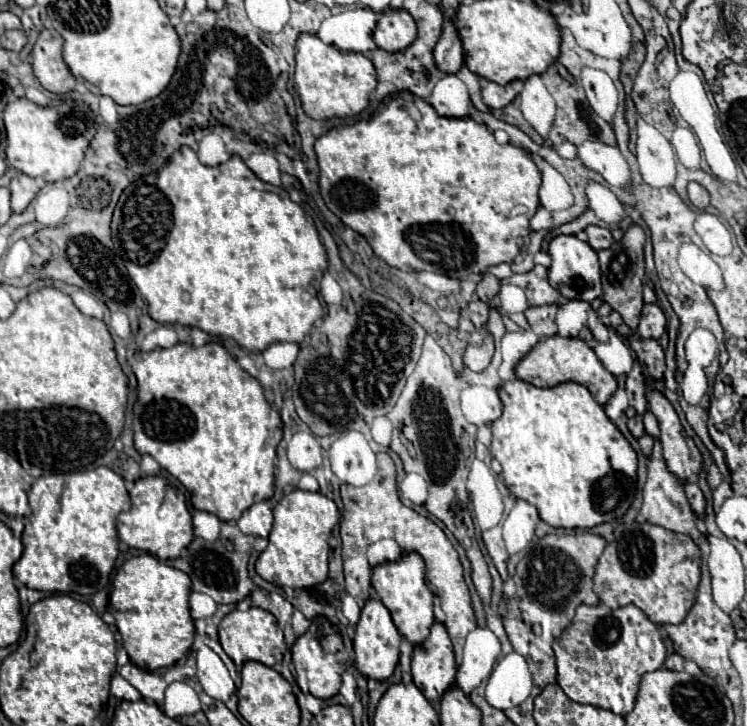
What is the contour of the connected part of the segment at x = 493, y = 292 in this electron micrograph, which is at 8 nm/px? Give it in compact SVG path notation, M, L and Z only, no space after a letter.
M484 273L482 275L482 281L478 283L478 287L476 287L476 295L482 299L482 301L490 301L490 299L494 299L496 295L498 295L498 289L500 289L500 281L492 275L492 273Z

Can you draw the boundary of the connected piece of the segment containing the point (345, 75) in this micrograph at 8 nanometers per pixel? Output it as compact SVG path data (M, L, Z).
M300 35L296 43L294 87L302 107L312 119L356 117L370 103L370 93L376 89L376 69L362 53L344 53L322 43L316 35Z

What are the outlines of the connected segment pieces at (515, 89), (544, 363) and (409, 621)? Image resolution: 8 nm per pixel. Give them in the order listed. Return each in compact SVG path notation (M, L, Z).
M514 79L508 85L498 85L498 83L486 83L482 89L482 99L490 109L500 109L506 107L520 91L522 91L522 79Z
M552 335L552 337L540 339L534 345L534 351L530 351L530 355L526 355L526 359L522 359L522 363L518 363L514 373L516 373L516 379L522 379L536 387L556 387L566 381L580 383L596 397L596 401L600 405L604 405L610 399L610 395L616 391L614 375L604 369L604 365L598 361L596 353L582 339L574 339L574 337Z
M404 553L400 561L394 563L382 563L372 569L372 587L376 589L380 601L390 611L392 621L402 637L406 637L412 645L422 645L428 635L430 627L434 623L432 613L432 599L434 595L428 591L424 581L424 561L416 553Z

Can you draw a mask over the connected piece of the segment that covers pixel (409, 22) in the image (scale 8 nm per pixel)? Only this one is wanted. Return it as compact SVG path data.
M406 9L380 13L374 41L380 49L402 51L416 39L416 23Z

